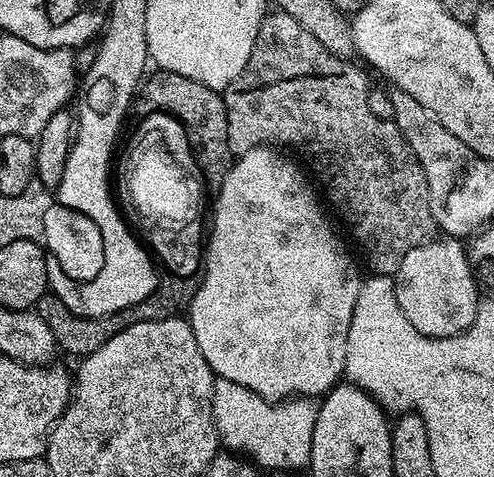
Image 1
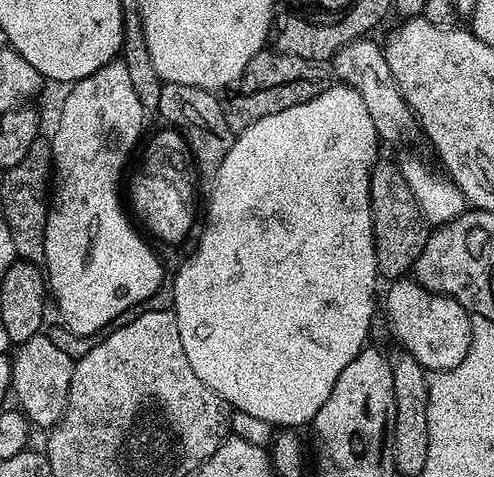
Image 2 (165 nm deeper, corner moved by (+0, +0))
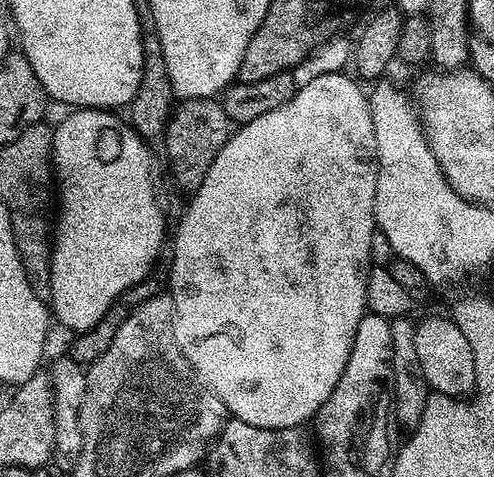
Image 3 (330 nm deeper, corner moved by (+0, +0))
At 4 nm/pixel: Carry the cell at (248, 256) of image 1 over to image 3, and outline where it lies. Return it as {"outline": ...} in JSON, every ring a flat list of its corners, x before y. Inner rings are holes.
{"outline":[[334,72,330,74,322,74,321,76,313,75,312,80,308,80,305,84,301,83,297,87,296,93,290,98,290,102,286,102,282,106,278,106,274,110,270,110,266,114,262,114,258,118,248,121,247,124,241,124,228,137,226,146,222,146,222,150,218,150,218,158,214,158,214,162,210,166,210,170,206,174,206,178,202,178,202,186,198,186,198,190,191,193,188,209,184,212,184,217,180,220,180,225,176,228,176,237,171,237,170,248,172,244,172,273,168,276,168,284,170,295,172,298,172,329,174,330,174,338,178,342,178,350,182,350,182,354,186,358,186,362,196,372,196,376,207,388,217,396,224,407,235,419,242,422,250,422,250,426,262,426,263,428,299,428,307,425,319,412,320,407,326,402,326,398,330,398,330,394,334,394,334,386,338,386,338,378,342,378,342,370,346,370,346,362,350,358,350,350,354,342,354,333,358,331,358,322,366,314,368,303,366,302,366,282,370,265,372,264,370,254,370,236,371,232,376,230,376,215,374,214,374,194,376,193,376,143,374,142,374,118,370,118,370,106,365,89,360,89,354,81,344,72]]}

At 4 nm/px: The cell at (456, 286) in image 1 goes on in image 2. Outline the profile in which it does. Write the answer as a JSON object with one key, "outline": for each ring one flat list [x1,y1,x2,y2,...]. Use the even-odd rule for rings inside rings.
{"outline":[[400,278,393,284,388,297,383,297,382,308,388,311,388,324,403,351,432,374,458,366,470,350,472,316,454,298,426,290,415,279]]}

